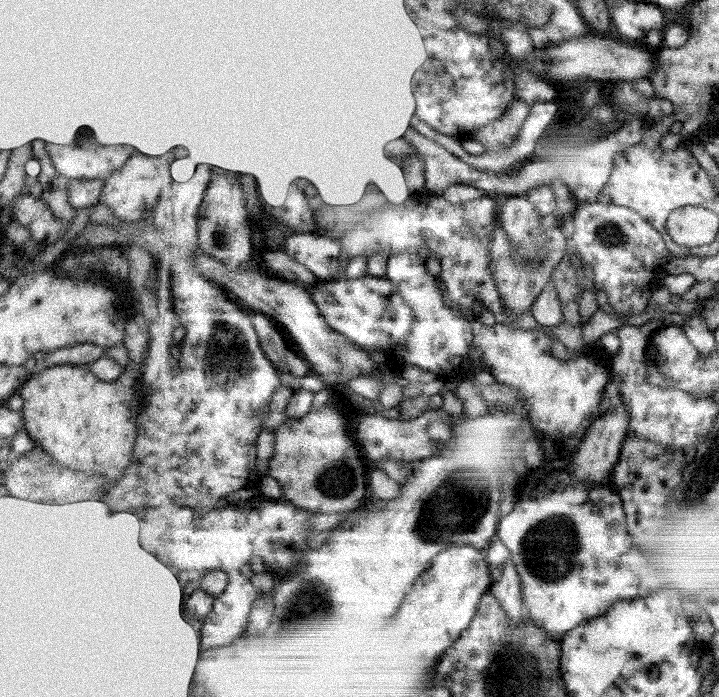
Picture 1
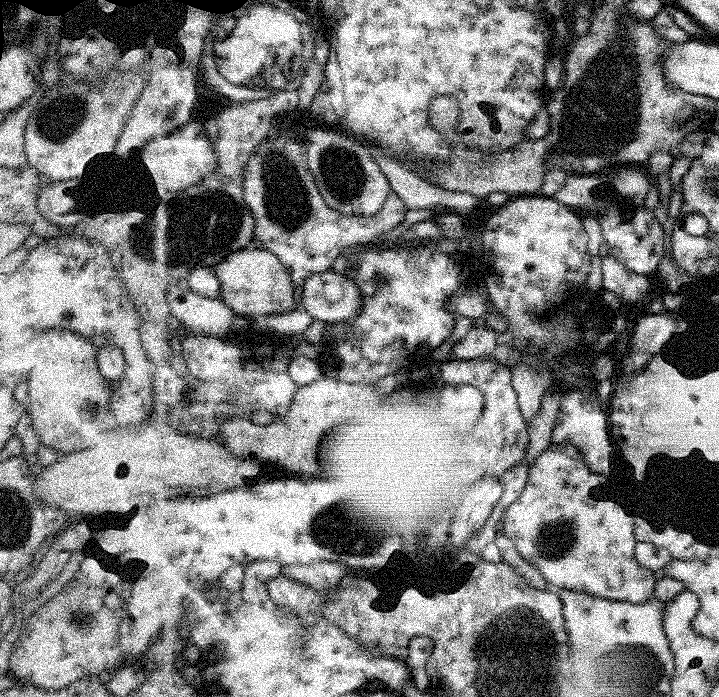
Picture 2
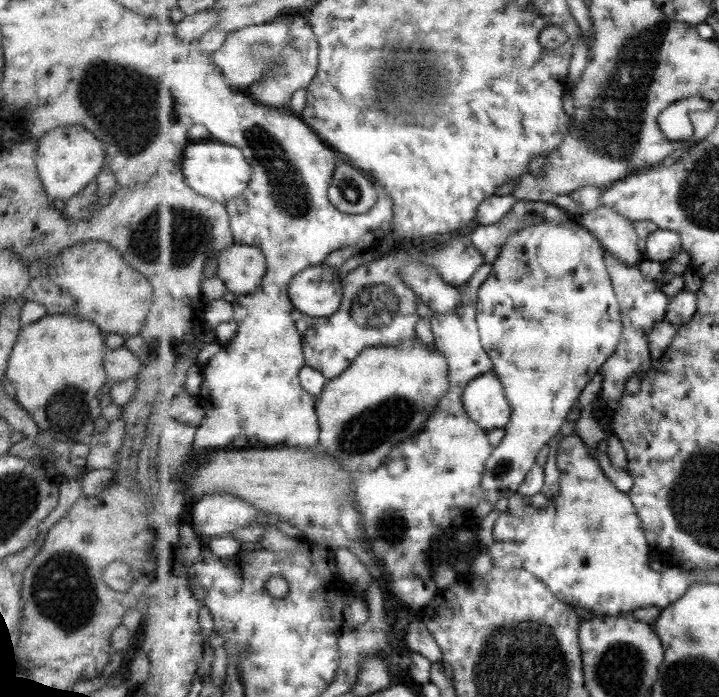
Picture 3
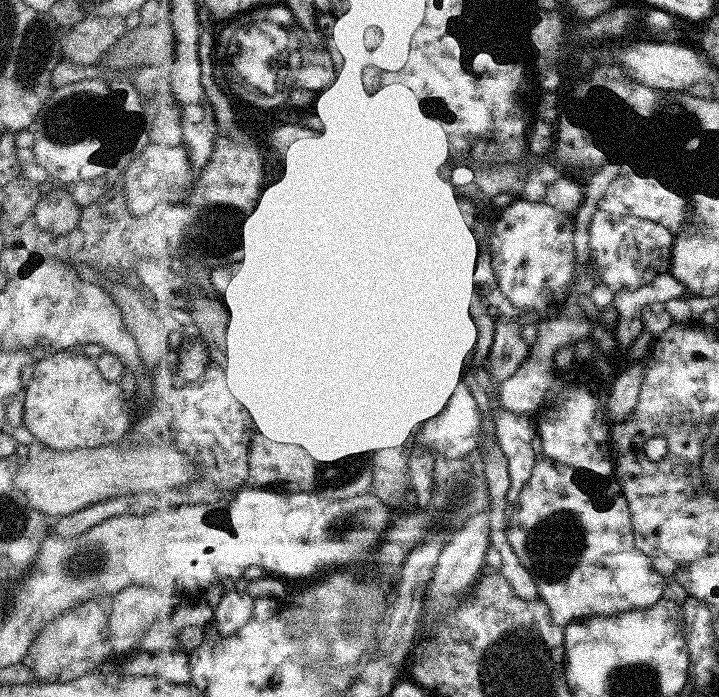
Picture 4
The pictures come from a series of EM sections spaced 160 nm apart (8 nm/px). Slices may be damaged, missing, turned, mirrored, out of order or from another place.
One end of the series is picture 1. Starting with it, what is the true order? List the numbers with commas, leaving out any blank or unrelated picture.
1, 4, 2, 3

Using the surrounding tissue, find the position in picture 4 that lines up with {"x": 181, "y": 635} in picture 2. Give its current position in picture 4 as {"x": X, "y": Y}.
{"x": 177, "y": 628}

